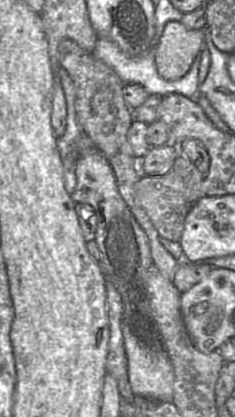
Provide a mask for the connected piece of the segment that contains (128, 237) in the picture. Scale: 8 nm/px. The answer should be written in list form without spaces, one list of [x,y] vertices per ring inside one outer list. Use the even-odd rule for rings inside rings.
[[[92,149],[82,154],[77,160],[75,175],[76,186],[70,197],[75,203],[86,203],[93,207],[97,215],[94,241],[102,255],[101,267],[121,297],[121,330],[131,389],[136,396],[172,401],[174,367],[152,314],[146,287],[146,273],[154,263],[147,235],[120,195],[114,171],[100,150]]]

